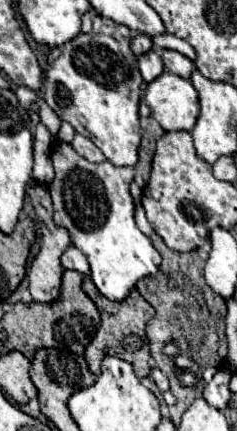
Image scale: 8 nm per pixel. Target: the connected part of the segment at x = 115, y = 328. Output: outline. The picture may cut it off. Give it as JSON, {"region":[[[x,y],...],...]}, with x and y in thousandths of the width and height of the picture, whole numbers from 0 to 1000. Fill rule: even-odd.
{"region":[[[354,640],[346,668],[371,682],[371,691],[414,710],[422,733],[430,733],[430,752],[422,752],[405,780],[388,784],[388,798],[371,798],[371,807],[354,817],[380,863],[414,872],[430,831],[439,826],[489,826],[489,831],[549,840],[565,849],[582,877],[624,872],[633,868],[633,812],[624,812],[624,784],[616,784],[616,752],[650,733],[650,715],[582,682],[582,673],[557,673],[540,682],[540,691],[523,691],[515,701],[456,696],[447,687],[422,687],[422,677],[405,677],[405,664],[388,659],[380,640]]]}

